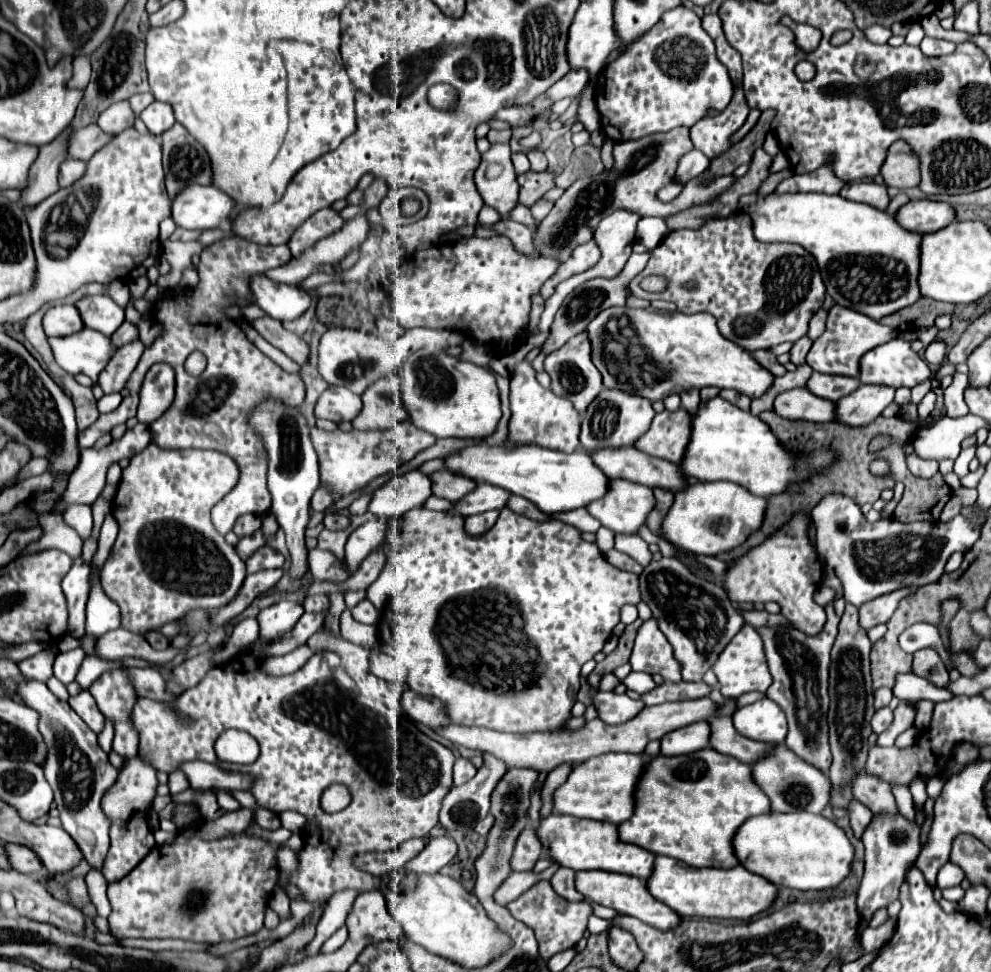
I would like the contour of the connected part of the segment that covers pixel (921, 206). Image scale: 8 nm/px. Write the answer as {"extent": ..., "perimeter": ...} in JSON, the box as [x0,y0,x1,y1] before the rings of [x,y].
{"extent":[896,200,954,234],"perimeter":[[[910,200],[896,212],[896,222],[910,232],[930,234],[954,222],[954,208],[946,202],[934,200]]]}

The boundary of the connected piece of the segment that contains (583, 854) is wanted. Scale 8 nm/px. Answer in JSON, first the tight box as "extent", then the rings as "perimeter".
{"extent":[536,814,654,880],"perimeter":[[[550,814],[548,818],[540,818],[536,826],[536,836],[542,842],[542,846],[548,850],[550,860],[564,868],[620,872],[644,880],[652,874],[654,854],[650,854],[640,846],[620,842],[618,828],[608,822],[588,822],[580,818],[568,818],[562,814]]]}

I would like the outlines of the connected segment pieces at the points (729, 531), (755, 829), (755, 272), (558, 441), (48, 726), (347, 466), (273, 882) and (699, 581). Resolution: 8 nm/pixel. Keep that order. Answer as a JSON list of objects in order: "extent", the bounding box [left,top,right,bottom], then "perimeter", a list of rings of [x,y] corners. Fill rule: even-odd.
[{"extent":[660,482,766,556],"perimeter":[[[700,482],[686,486],[674,494],[674,502],[660,526],[662,538],[686,552],[716,556],[744,544],[748,536],[760,528],[766,500],[756,498],[742,486],[732,482]]]},{"extent":[732,812,854,890],"perimeter":[[[768,812],[752,816],[740,826],[740,830],[736,830],[732,848],[746,870],[770,880],[776,886],[796,890],[824,890],[838,886],[848,876],[850,862],[854,858],[852,844],[844,830],[832,820],[810,812]]]},{"extent":[634,212,824,354],"perimeter":[[[734,212],[726,220],[708,220],[700,230],[676,230],[670,232],[660,246],[650,252],[650,260],[646,268],[634,278],[634,288],[640,288],[644,298],[668,300],[678,306],[684,314],[708,312],[718,320],[720,334],[750,354],[754,350],[768,350],[782,342],[796,342],[808,332],[808,322],[812,314],[824,302],[824,284],[820,278],[820,270],[812,254],[808,254],[802,246],[796,244],[760,244],[752,234],[752,222],[746,214]],[[650,274],[660,274],[668,278],[668,288],[660,294],[644,292],[640,288],[640,280]],[[684,282],[696,282],[694,290],[686,290]]]},{"extent":[510,360,580,452],"perimeter":[[[522,360],[514,376],[510,380],[510,408],[512,408],[512,418],[510,418],[510,440],[518,446],[524,444],[534,444],[534,446],[544,446],[550,450],[560,450],[560,452],[576,452],[578,450],[578,434],[580,434],[580,414],[572,408],[572,404],[564,398],[558,398],[550,390],[542,388],[536,382],[536,372],[530,362]]]},{"extent":[20,682,118,870],"perimeter":[[[20,682],[22,702],[40,714],[40,734],[48,746],[44,760],[44,776],[54,790],[54,802],[60,812],[62,828],[74,838],[90,868],[102,870],[110,846],[110,820],[100,808],[104,792],[116,782],[118,770],[108,762],[108,754],[98,746],[96,734],[88,730],[84,720],[70,708],[68,702],[56,698],[44,682]]]},{"extent":[310,422,436,512],"perimeter":[[[398,422],[392,430],[386,432],[324,432],[320,428],[314,428],[310,432],[312,444],[316,446],[318,462],[320,462],[320,486],[312,496],[310,506],[316,512],[324,512],[330,506],[334,506],[336,500],[342,496],[348,496],[352,492],[358,492],[366,488],[374,478],[384,476],[388,472],[394,472],[400,464],[410,462],[420,450],[430,448],[436,438],[424,430],[416,430],[410,422]]]},{"extent":[108,828,278,944],"perimeter":[[[194,828],[180,830],[174,844],[156,846],[128,876],[124,876],[120,882],[112,882],[108,886],[110,906],[112,906],[112,912],[108,916],[108,926],[110,926],[112,936],[116,936],[116,938],[182,938],[182,940],[192,940],[192,942],[216,944],[216,942],[222,942],[222,940],[236,940],[236,938],[242,938],[246,934],[254,934],[256,930],[260,930],[264,926],[264,910],[268,906],[268,898],[274,892],[274,888],[278,886],[276,848],[278,848],[278,844],[272,844],[272,842],[266,842],[266,840],[260,840],[260,838],[250,838],[244,832],[234,834],[234,836],[226,836],[226,838],[220,838],[220,840],[204,842],[194,834]]]},{"extent":[640,558,744,682],"perimeter":[[[662,558],[658,562],[652,560],[640,574],[642,600],[650,606],[660,630],[672,644],[672,650],[682,666],[680,674],[684,682],[700,682],[714,666],[720,650],[724,650],[730,638],[740,632],[740,626],[744,626],[742,614],[720,588],[722,586],[692,574],[688,566],[676,558]]]}]

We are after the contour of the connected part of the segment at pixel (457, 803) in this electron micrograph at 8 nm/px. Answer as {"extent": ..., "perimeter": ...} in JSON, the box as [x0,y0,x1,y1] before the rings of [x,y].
{"extent":[440,754,506,832],"perimeter":[[[482,754],[484,758],[484,766],[478,770],[478,774],[462,784],[462,786],[454,786],[442,800],[442,808],[440,808],[440,824],[444,826],[444,830],[452,832],[452,830],[470,830],[476,826],[478,820],[486,818],[488,810],[490,810],[490,794],[496,788],[498,780],[504,776],[506,766],[504,762],[500,762],[500,758],[492,756],[492,754]]]}

